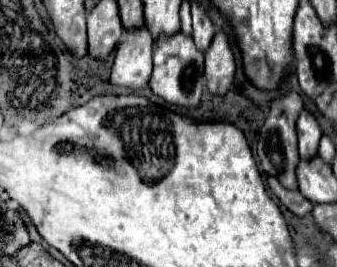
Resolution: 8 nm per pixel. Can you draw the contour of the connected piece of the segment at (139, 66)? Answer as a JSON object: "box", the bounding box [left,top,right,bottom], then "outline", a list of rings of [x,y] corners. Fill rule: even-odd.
{"box":[110,27,152,89],"outline":[[[146,27],[126,31],[124,41],[116,49],[110,83],[128,89],[142,89],[152,75],[152,37]]]}

